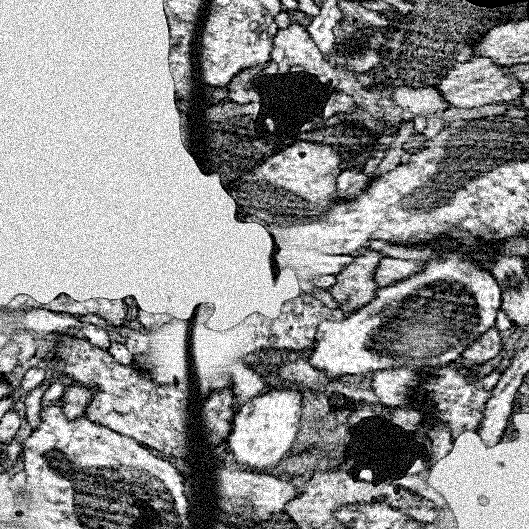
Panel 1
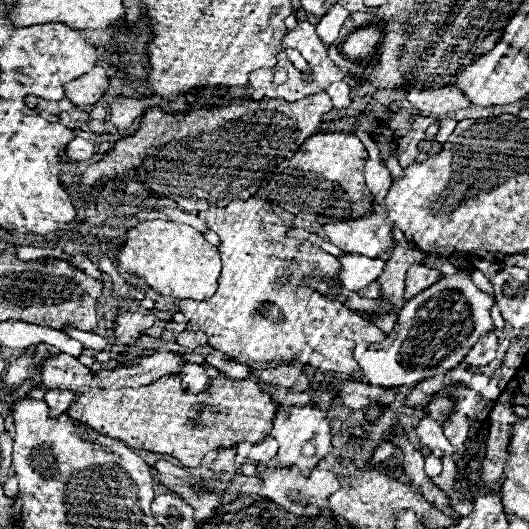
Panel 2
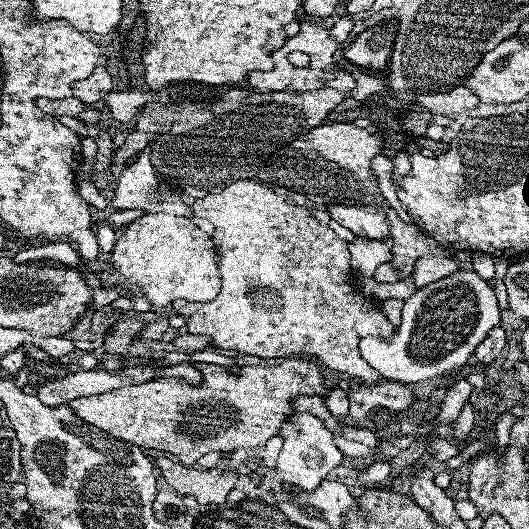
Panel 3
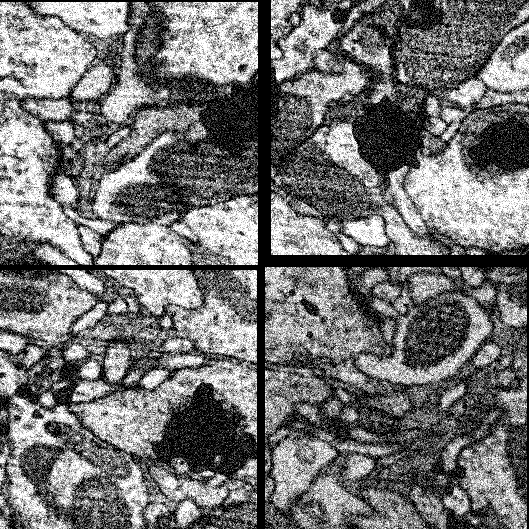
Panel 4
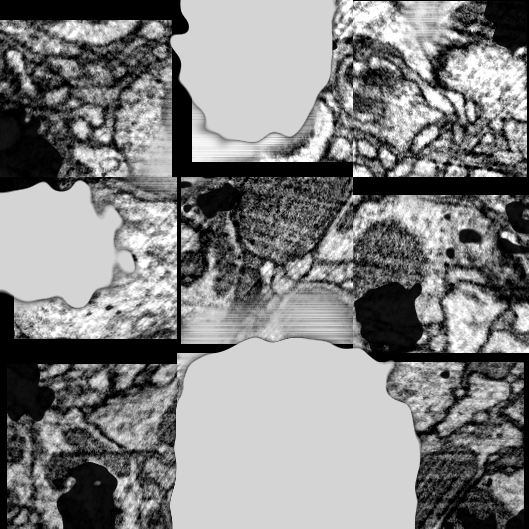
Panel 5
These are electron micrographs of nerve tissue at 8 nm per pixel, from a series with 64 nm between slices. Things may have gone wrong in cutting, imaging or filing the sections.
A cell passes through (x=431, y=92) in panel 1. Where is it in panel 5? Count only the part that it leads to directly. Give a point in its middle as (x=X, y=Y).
(x=296, y=269)

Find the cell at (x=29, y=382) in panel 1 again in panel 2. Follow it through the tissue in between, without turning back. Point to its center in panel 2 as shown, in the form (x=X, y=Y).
(x=18, y=373)

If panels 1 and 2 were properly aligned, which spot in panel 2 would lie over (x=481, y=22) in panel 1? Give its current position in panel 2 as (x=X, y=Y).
(x=495, y=11)

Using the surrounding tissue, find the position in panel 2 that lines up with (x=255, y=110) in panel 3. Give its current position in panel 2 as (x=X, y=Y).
(x=261, y=116)

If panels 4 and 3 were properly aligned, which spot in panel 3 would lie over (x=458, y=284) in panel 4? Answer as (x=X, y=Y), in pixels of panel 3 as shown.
(x=470, y=273)

